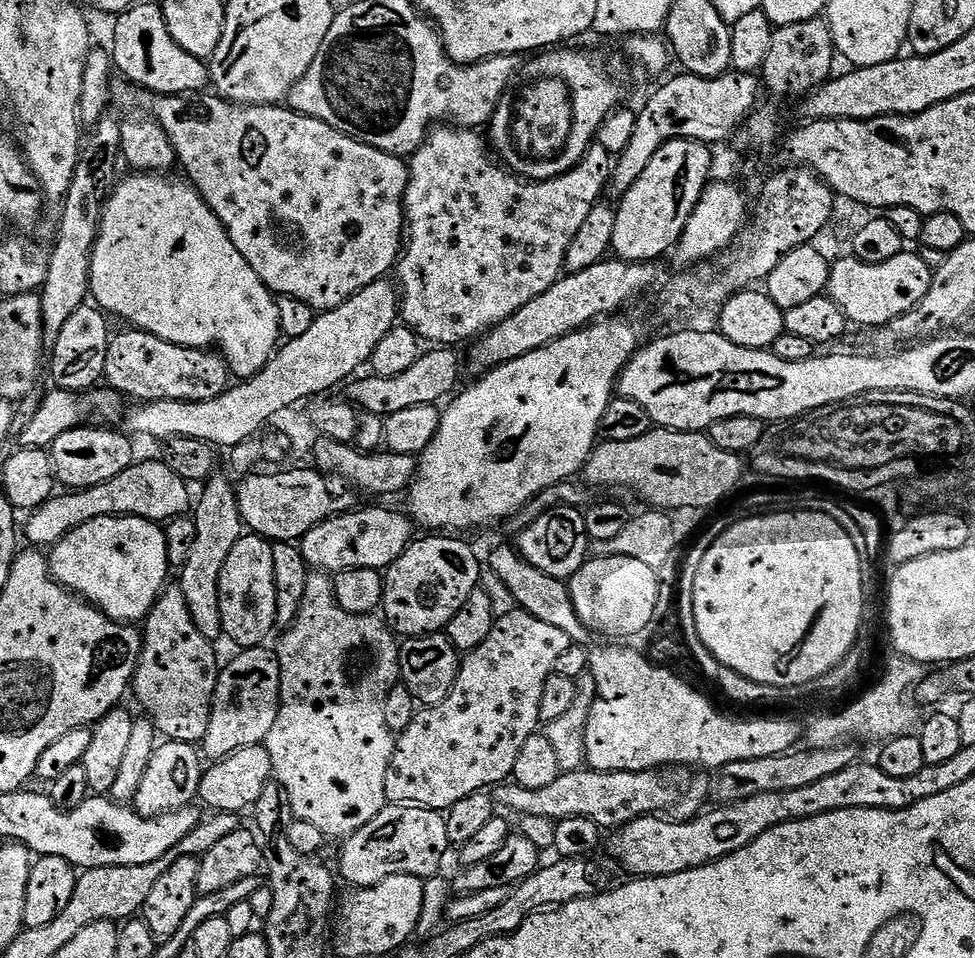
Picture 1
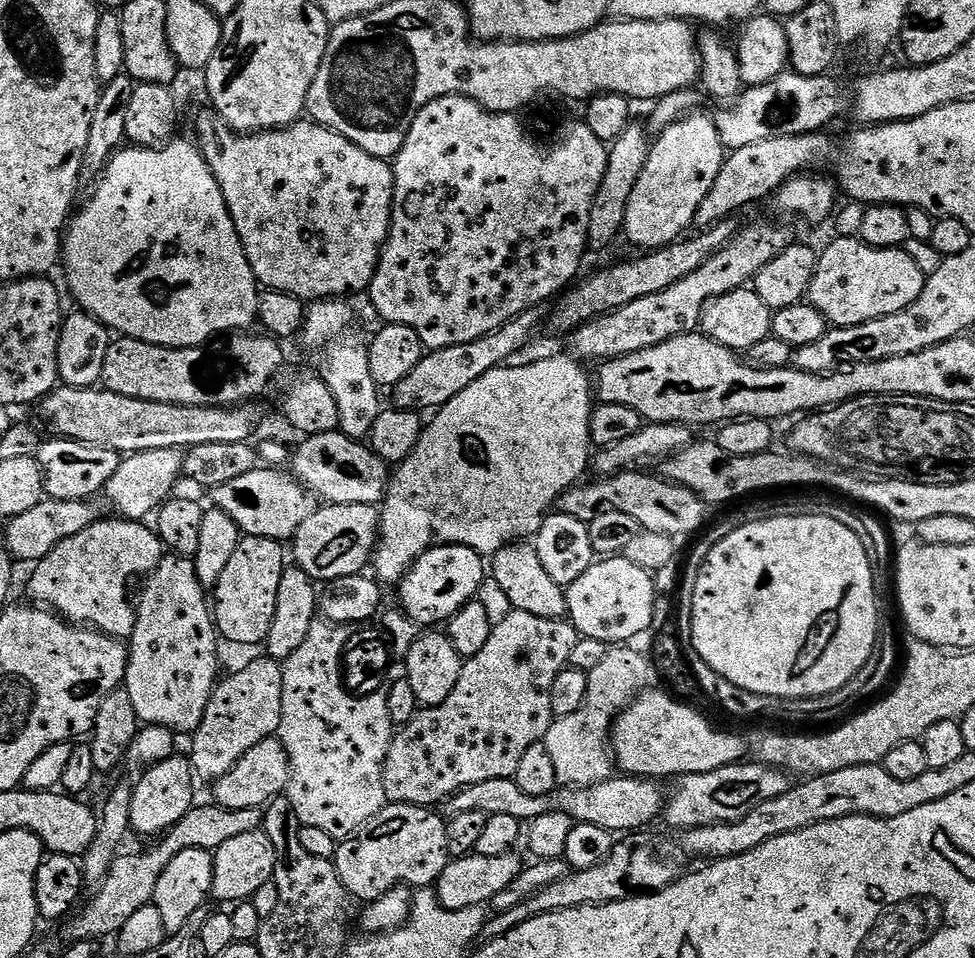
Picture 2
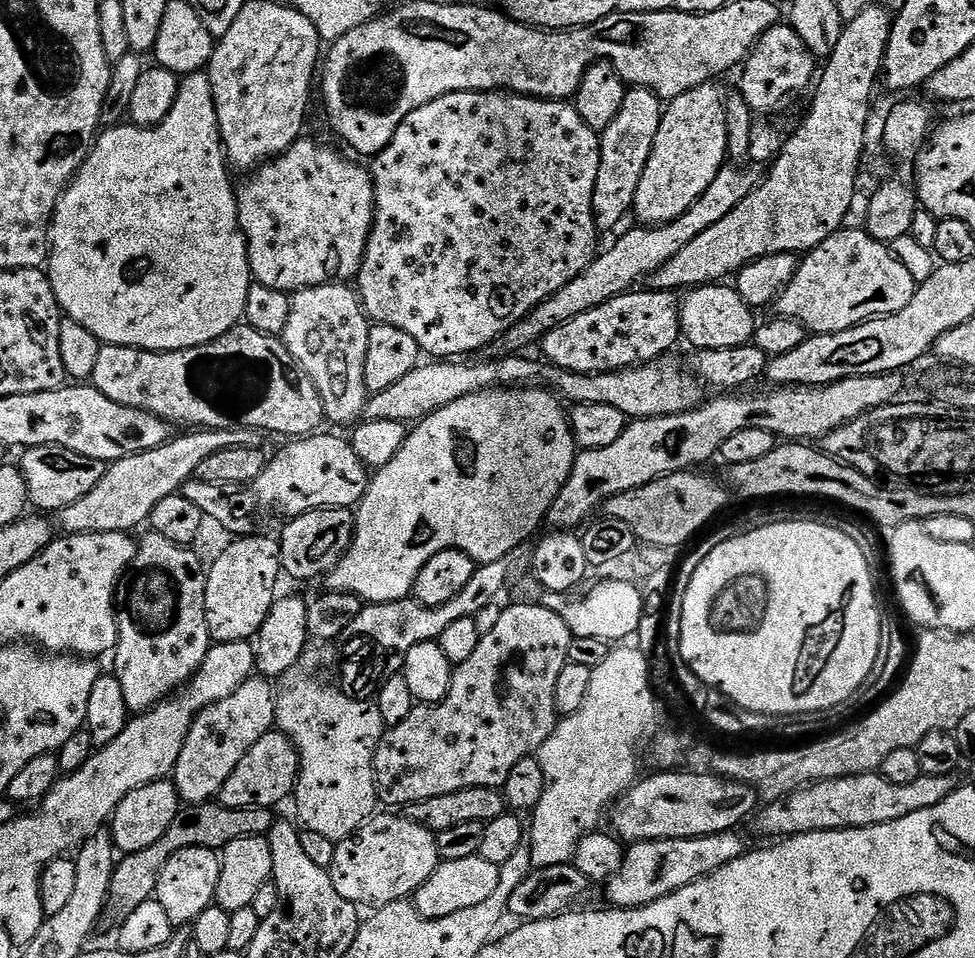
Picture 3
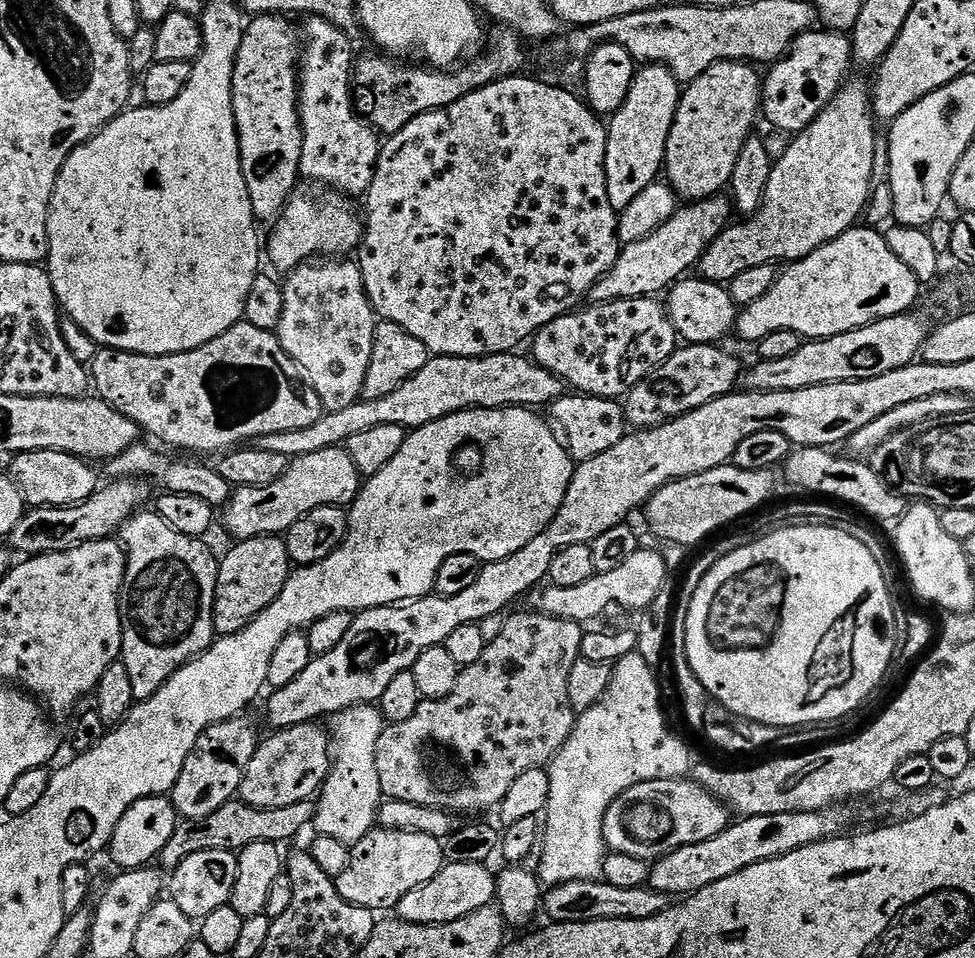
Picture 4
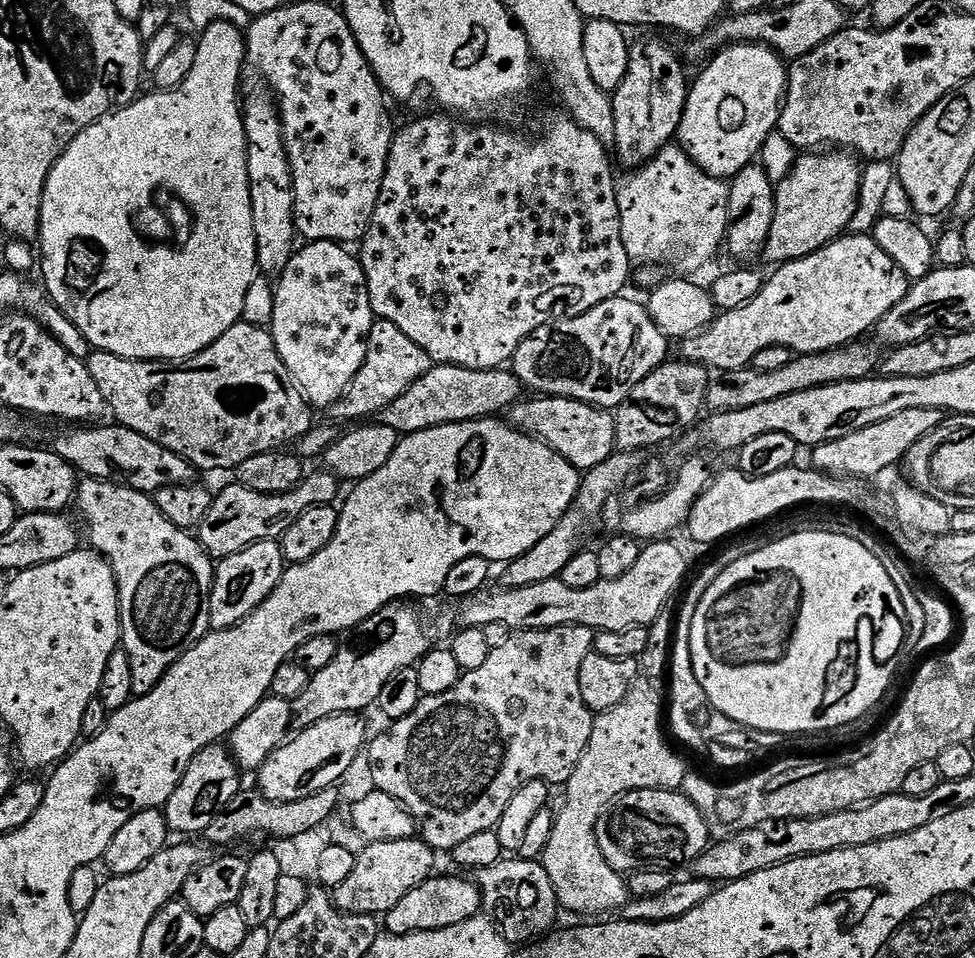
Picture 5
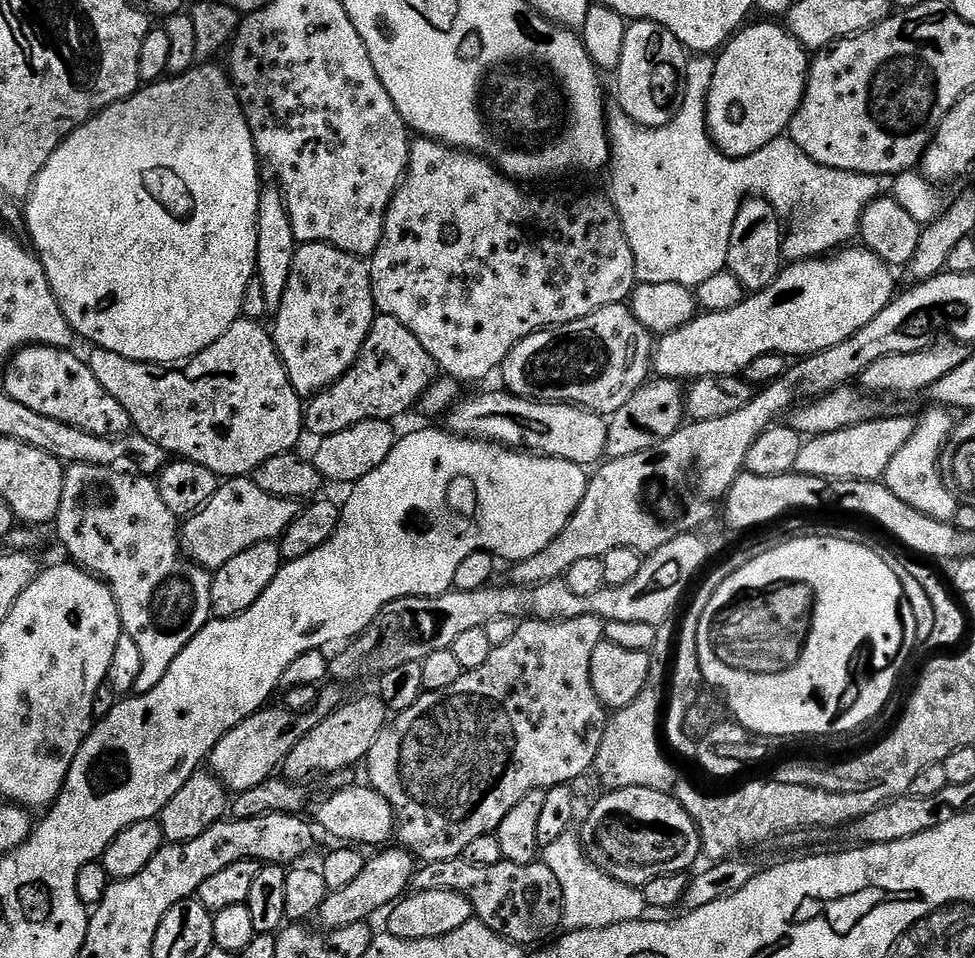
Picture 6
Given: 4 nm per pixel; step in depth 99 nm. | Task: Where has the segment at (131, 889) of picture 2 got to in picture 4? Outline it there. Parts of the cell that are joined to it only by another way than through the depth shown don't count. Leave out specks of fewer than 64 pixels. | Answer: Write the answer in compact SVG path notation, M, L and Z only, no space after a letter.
M233 798L228 800L222 806L218 806L218 810L214 810L214 814L206 814L206 818L194 818L193 820L185 820L181 819L179 823L176 825L176 829L174 830L174 834L172 835L172 843L170 845L171 851L176 851L176 854L187 854L190 852L201 852L202 850L226 850L227 852L239 853L241 848L245 848L246 846L250 846L254 842L270 842L271 844L275 844L277 846L283 845L283 840L292 840L296 835L299 834L300 831L303 830L304 827L311 825L313 821L316 819L316 805L312 800L303 800L302 802L298 802L294 806L282 806L281 808L255 808L254 806L250 806L249 804L242 803L238 798Z

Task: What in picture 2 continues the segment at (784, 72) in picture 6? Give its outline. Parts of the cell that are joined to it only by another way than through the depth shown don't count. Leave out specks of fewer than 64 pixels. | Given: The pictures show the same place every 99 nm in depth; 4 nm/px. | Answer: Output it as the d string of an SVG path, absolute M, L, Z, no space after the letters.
M700 115L685 116L651 141L648 161L626 206L623 231L626 240L628 236L640 250L665 248L681 239L687 228L695 225L698 206L702 206L702 198L710 194L710 186L722 170L726 149L716 133L715 119Z

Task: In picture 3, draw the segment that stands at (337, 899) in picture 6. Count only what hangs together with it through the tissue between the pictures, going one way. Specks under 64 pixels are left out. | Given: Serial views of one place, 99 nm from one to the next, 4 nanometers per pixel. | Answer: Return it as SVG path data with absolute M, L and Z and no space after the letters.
M404 814L380 815L373 815L355 836L337 843L336 861L330 869L334 890L338 890L342 898L357 906L376 904L372 906L377 909L408 900L442 863L437 833Z

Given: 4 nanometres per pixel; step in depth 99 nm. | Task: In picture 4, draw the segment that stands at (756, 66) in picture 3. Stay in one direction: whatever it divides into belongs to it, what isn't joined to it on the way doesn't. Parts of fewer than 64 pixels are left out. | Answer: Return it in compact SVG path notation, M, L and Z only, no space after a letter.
M816 31L803 32L792 47L767 69L768 77L763 77L762 116L780 132L795 134L814 122L845 83L848 67L853 67L852 42L845 33Z

